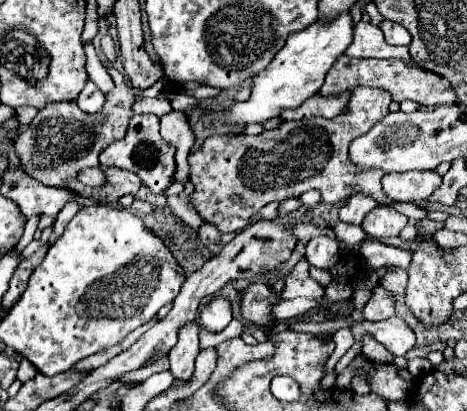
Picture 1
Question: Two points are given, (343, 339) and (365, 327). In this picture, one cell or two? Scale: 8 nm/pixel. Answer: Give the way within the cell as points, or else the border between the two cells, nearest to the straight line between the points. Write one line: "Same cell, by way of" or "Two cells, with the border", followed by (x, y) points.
Two cells, with the border (335, 370), (335, 366), (337, 365), (339, 360), (354, 345), (354, 336), (350, 328)

